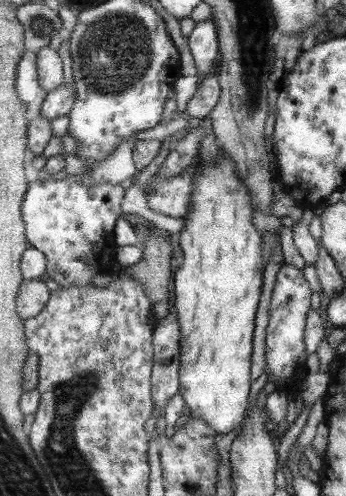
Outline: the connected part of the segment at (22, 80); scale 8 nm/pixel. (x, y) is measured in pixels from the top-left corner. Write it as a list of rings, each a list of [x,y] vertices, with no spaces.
[[[25,49],[18,64],[17,89],[23,101],[29,106],[29,116],[36,116],[49,92],[46,92],[39,81],[39,54]]]

